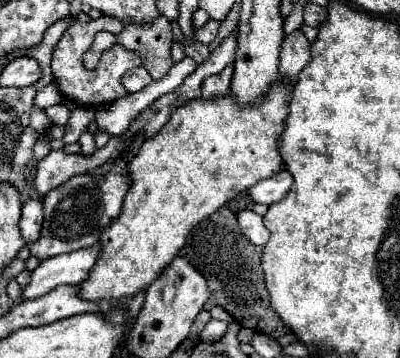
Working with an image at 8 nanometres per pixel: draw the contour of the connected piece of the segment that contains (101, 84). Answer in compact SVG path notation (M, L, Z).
M101 16L101 18L91 20L91 22L87 22L87 24L75 22L75 24L71 24L71 26L65 30L63 38L59 40L59 44L57 44L55 52L53 52L51 68L53 68L53 78L55 78L57 86L59 86L59 90L63 92L63 96L77 100L81 106L101 106L101 104L115 102L115 100L121 98L121 96L127 96L125 88L121 86L121 76L123 76L127 70L131 70L131 68L143 64L141 58L139 58L135 52L123 48L121 44L113 44L111 48L107 48L107 50L103 52L99 66L97 66L95 70L87 70L87 68L83 66L83 54L89 50L89 46L93 44L95 34L97 34L99 30L107 30L107 32L111 32L111 34L117 36L117 34L123 30L123 24L121 24L121 22L115 22L115 18L107 18L107 16Z

